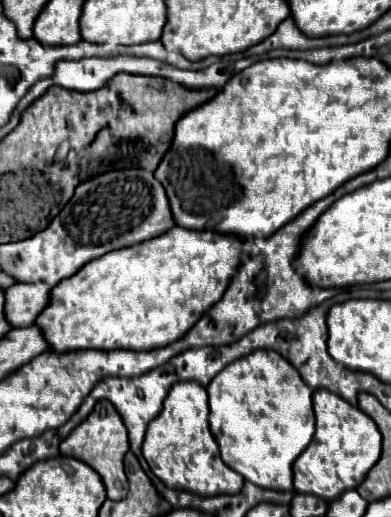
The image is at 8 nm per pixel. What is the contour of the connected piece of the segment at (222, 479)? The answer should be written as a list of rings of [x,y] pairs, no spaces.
[[[181,381],[169,389],[163,411],[147,425],[143,457],[151,471],[169,487],[193,491],[197,495],[233,495],[241,491],[245,479],[227,467],[219,457],[219,447],[209,431],[207,391],[197,381]]]

